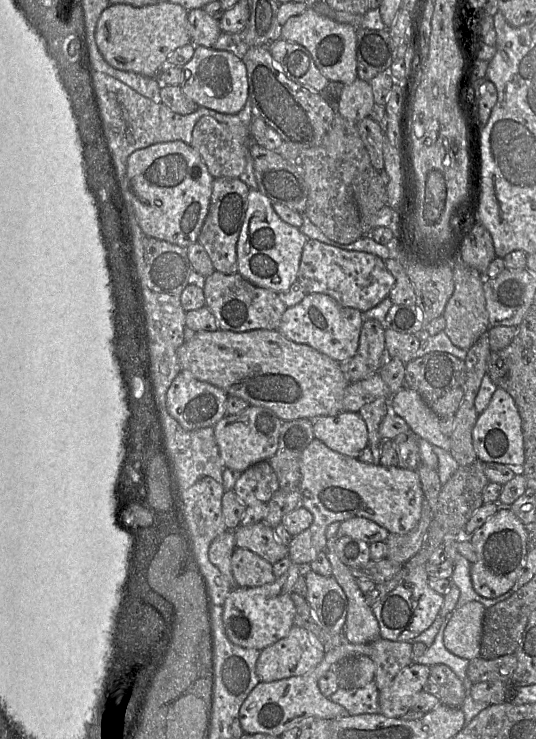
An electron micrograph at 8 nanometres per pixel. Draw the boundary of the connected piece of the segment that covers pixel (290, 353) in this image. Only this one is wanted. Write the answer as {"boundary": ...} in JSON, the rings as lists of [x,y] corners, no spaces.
{"boundary":[[[254,329],[244,332],[230,330],[198,331],[178,348],[181,369],[194,378],[213,384],[228,395],[246,400],[250,405],[272,410],[282,421],[335,416],[342,412],[342,400],[350,384],[341,364],[309,345],[298,344],[278,330]]]}

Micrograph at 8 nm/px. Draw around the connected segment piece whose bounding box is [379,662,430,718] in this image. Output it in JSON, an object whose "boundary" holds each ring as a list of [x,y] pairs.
{"boundary":[[[413,662],[402,669],[387,687],[379,691],[380,713],[401,718],[411,709],[414,697],[423,689],[429,676],[428,665]]]}

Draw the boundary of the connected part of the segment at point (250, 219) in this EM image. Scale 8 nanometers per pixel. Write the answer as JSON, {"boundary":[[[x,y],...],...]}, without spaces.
{"boundary":[[[258,189],[250,190],[247,210],[236,247],[238,273],[259,287],[267,288],[277,293],[286,291],[297,280],[303,247],[308,239],[300,228],[287,224],[276,214],[269,198],[259,192]]]}

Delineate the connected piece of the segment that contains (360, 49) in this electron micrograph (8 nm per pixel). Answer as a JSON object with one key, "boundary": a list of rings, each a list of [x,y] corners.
{"boundary":[[[356,28],[357,78],[369,82],[392,63],[392,42],[388,29]]]}

